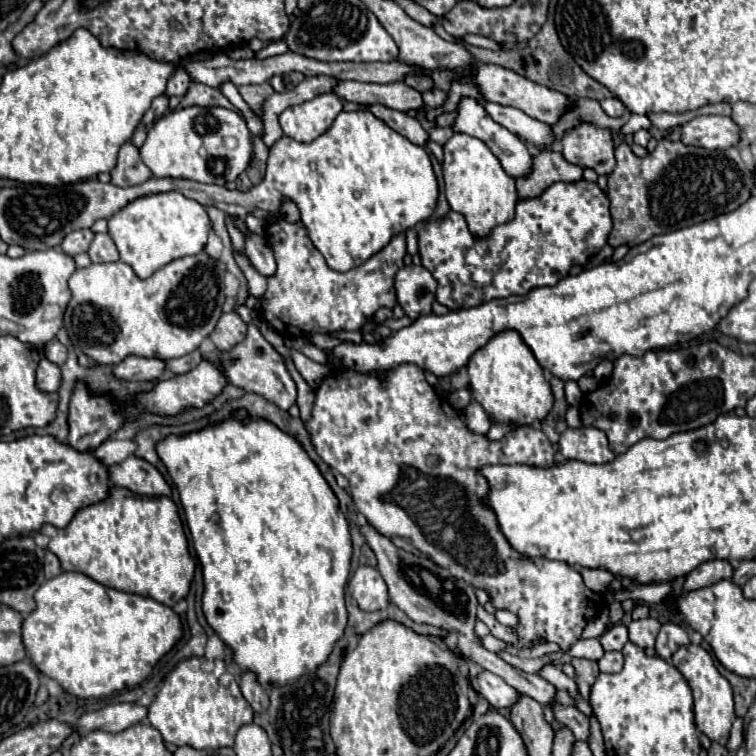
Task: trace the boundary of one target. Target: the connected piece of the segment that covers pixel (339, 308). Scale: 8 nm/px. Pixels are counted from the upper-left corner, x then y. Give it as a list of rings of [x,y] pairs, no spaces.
[[[287,220],[269,222],[267,240],[275,252],[277,272],[269,278],[269,288],[263,298],[249,296],[247,306],[261,312],[261,316],[285,336],[303,336],[311,332],[355,332],[381,308],[393,308],[397,304],[393,278],[403,266],[407,252],[405,234],[397,234],[383,250],[365,260],[361,266],[349,272],[337,272],[327,266],[321,252],[311,244],[305,226],[289,224]]]

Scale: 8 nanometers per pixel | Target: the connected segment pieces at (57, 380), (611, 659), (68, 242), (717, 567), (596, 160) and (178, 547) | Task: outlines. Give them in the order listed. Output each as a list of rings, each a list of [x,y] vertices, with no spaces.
[[[43,356],[37,366],[37,386],[45,392],[57,392],[59,384],[61,384],[61,368]]]
[[[605,652],[605,656],[599,660],[601,672],[619,672],[623,668],[623,654],[621,652]]]
[[[75,230],[71,234],[67,234],[61,242],[61,250],[69,256],[75,256],[75,254],[81,254],[81,252],[87,252],[89,244],[93,240],[93,232],[91,230]]]
[[[709,560],[691,572],[685,580],[685,590],[697,590],[703,586],[711,586],[723,578],[733,576],[733,566],[729,560]]]
[[[581,124],[577,130],[565,134],[563,158],[581,168],[593,168],[597,174],[611,174],[615,168],[613,140],[609,130]]]
[[[113,486],[107,500],[81,508],[67,528],[59,530],[45,524],[39,532],[49,538],[49,550],[59,556],[63,570],[83,572],[99,584],[149,596],[165,606],[175,606],[187,596],[187,586],[191,586],[195,574],[177,506],[165,496],[139,496]]]

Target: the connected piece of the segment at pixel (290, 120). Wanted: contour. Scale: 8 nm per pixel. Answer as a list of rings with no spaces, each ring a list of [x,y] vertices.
[[[333,92],[319,94],[313,100],[287,108],[279,116],[283,134],[297,142],[311,142],[329,130],[335,116],[343,110],[343,102]]]

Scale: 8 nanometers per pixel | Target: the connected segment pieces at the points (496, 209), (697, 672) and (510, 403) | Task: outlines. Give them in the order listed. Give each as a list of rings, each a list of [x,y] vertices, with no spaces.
[[[453,134],[453,138],[443,146],[443,178],[445,194],[451,210],[461,212],[473,236],[487,238],[491,228],[511,222],[515,216],[517,190],[515,180],[503,170],[497,156],[477,138],[467,134]]]
[[[695,644],[681,646],[673,654],[673,666],[683,674],[683,678],[687,680],[687,684],[693,692],[693,702],[695,702],[693,710],[697,710],[697,722],[695,722],[697,730],[703,732],[713,742],[719,742],[721,746],[725,746],[727,740],[729,740],[731,722],[735,718],[735,703],[731,684],[719,674],[719,670],[715,668],[715,662],[709,656],[709,652],[703,650],[701,646],[695,646]]]
[[[517,330],[497,332],[469,358],[467,374],[475,400],[487,410],[493,422],[517,422],[527,426],[535,420],[543,420],[553,406],[553,394],[543,376],[543,368]]]

